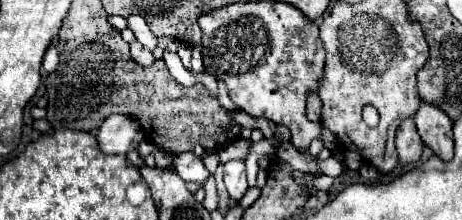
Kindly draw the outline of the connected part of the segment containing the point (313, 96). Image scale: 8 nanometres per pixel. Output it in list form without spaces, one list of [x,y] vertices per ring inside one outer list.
[[[311,91],[307,95],[307,117],[311,121],[321,121],[321,99],[319,99],[317,91]]]

